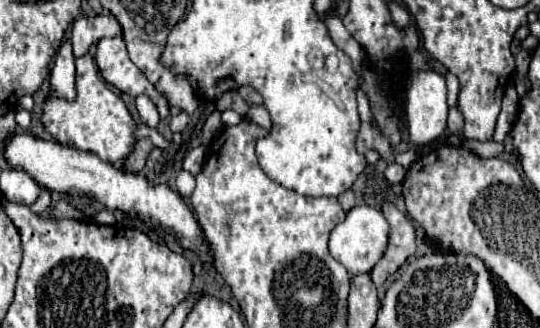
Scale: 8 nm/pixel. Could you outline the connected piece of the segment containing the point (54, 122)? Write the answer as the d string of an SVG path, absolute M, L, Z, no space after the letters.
M90 54L76 60L76 102L66 102L60 98L46 98L42 124L46 130L64 146L72 146L84 152L96 154L104 162L124 160L136 144L136 122L128 112L126 104L116 96L98 74L98 68Z

